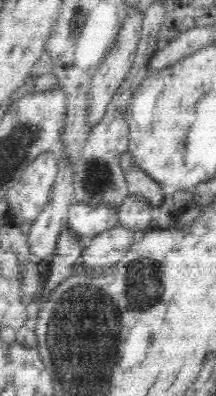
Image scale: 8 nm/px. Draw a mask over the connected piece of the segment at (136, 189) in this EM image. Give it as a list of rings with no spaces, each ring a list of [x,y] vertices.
[[[136,164],[129,166],[127,170],[122,170],[128,188],[128,196],[138,196],[140,200],[146,202],[153,208],[154,214],[161,208],[167,192],[161,188],[151,177],[141,171]]]

